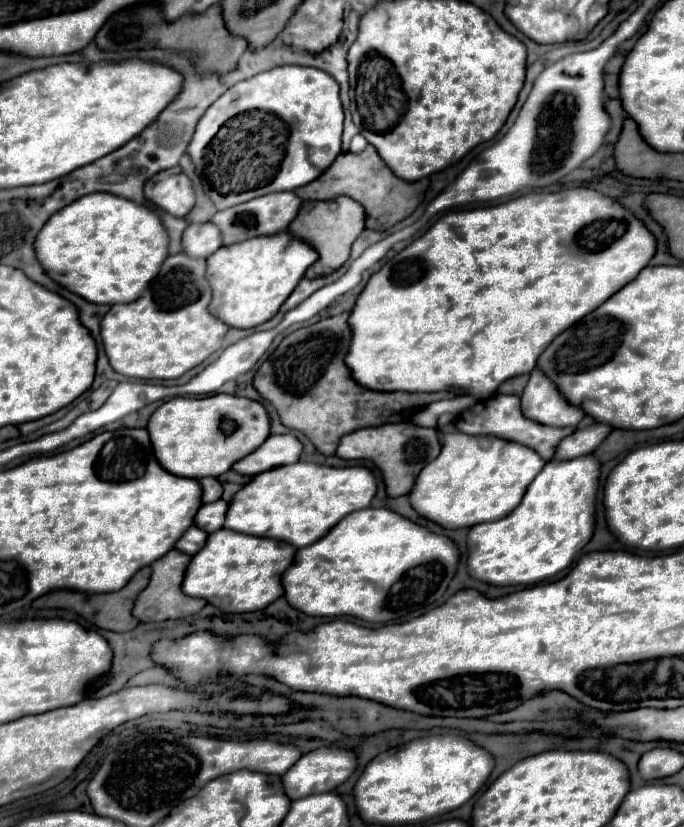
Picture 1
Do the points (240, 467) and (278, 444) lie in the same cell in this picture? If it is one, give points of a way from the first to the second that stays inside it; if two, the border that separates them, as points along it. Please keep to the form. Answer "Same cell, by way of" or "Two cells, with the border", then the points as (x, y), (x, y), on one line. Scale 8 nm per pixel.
Same cell, by way of (261, 455)

